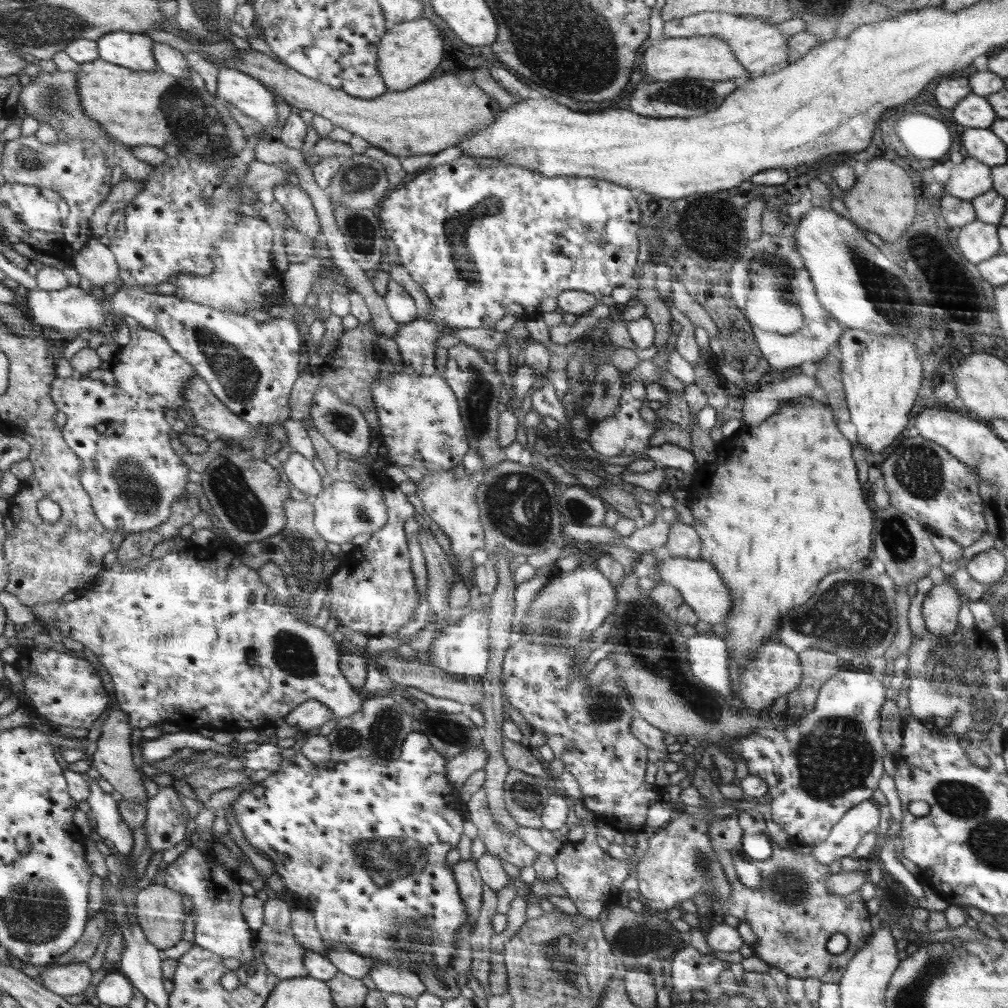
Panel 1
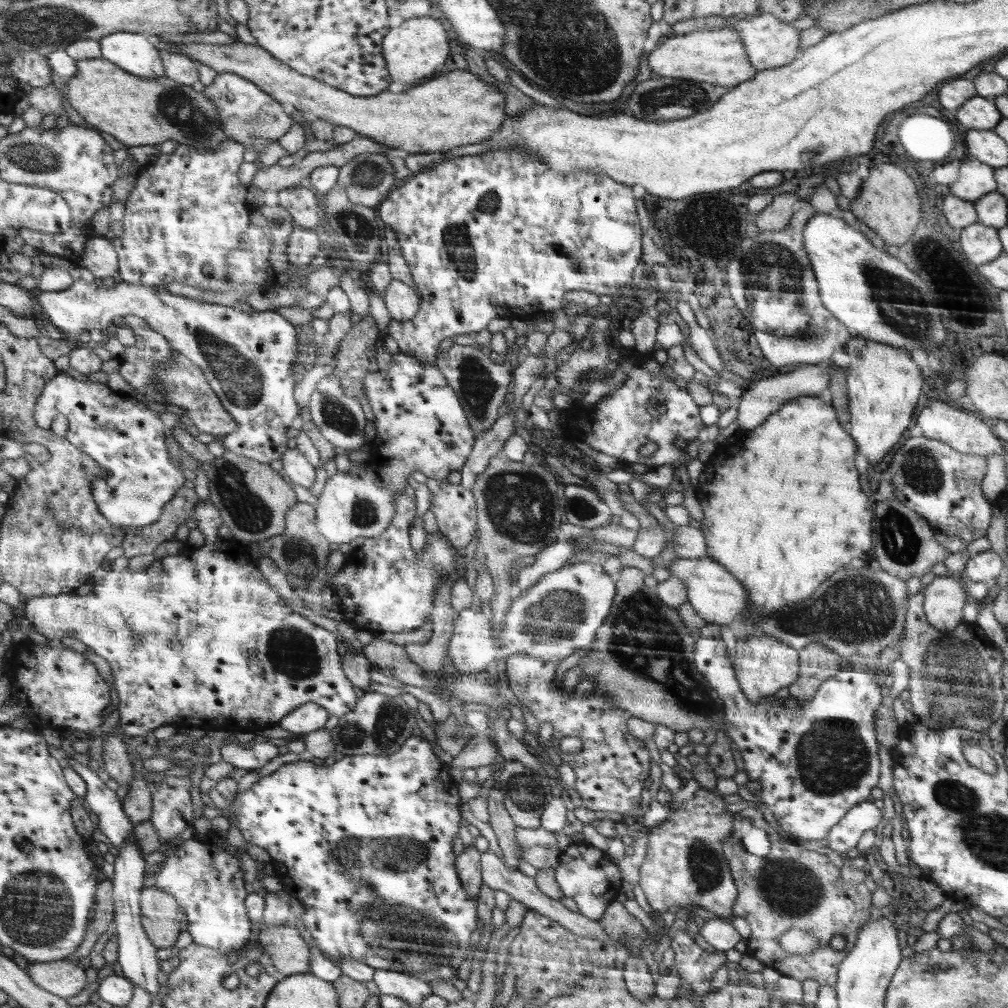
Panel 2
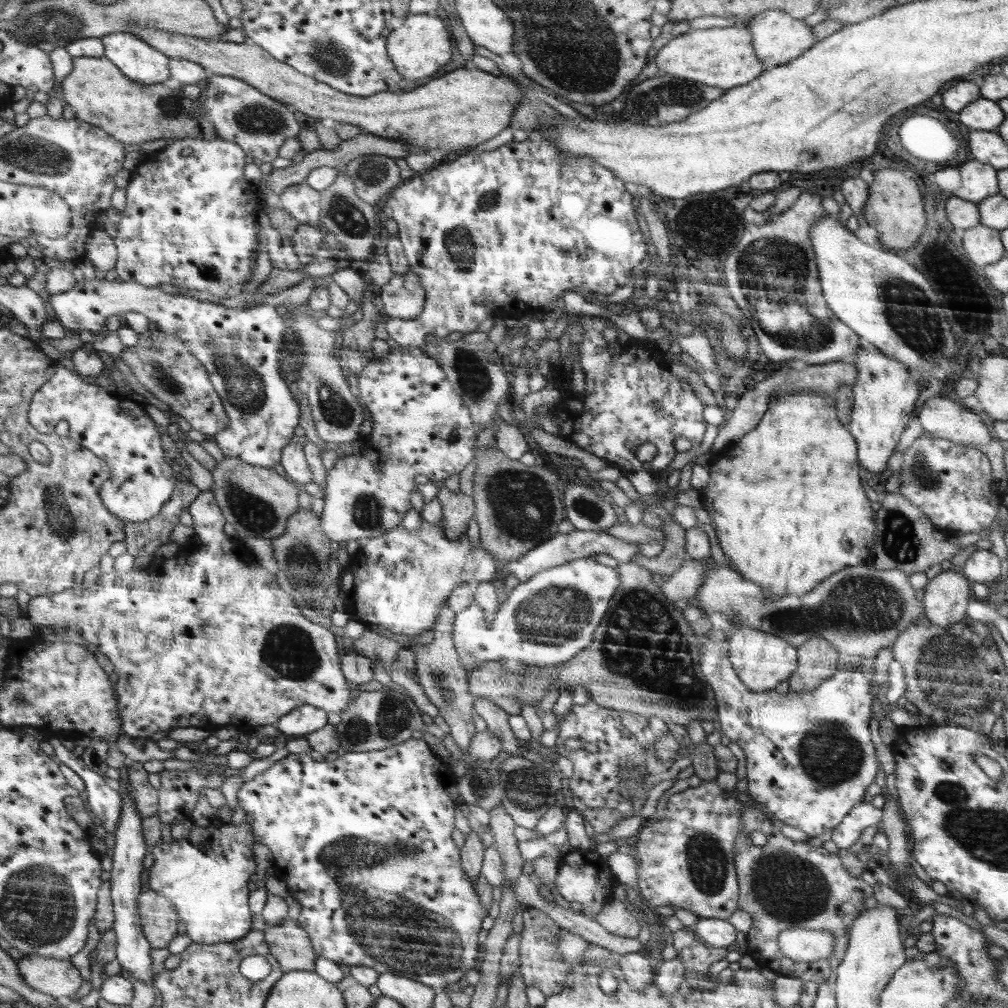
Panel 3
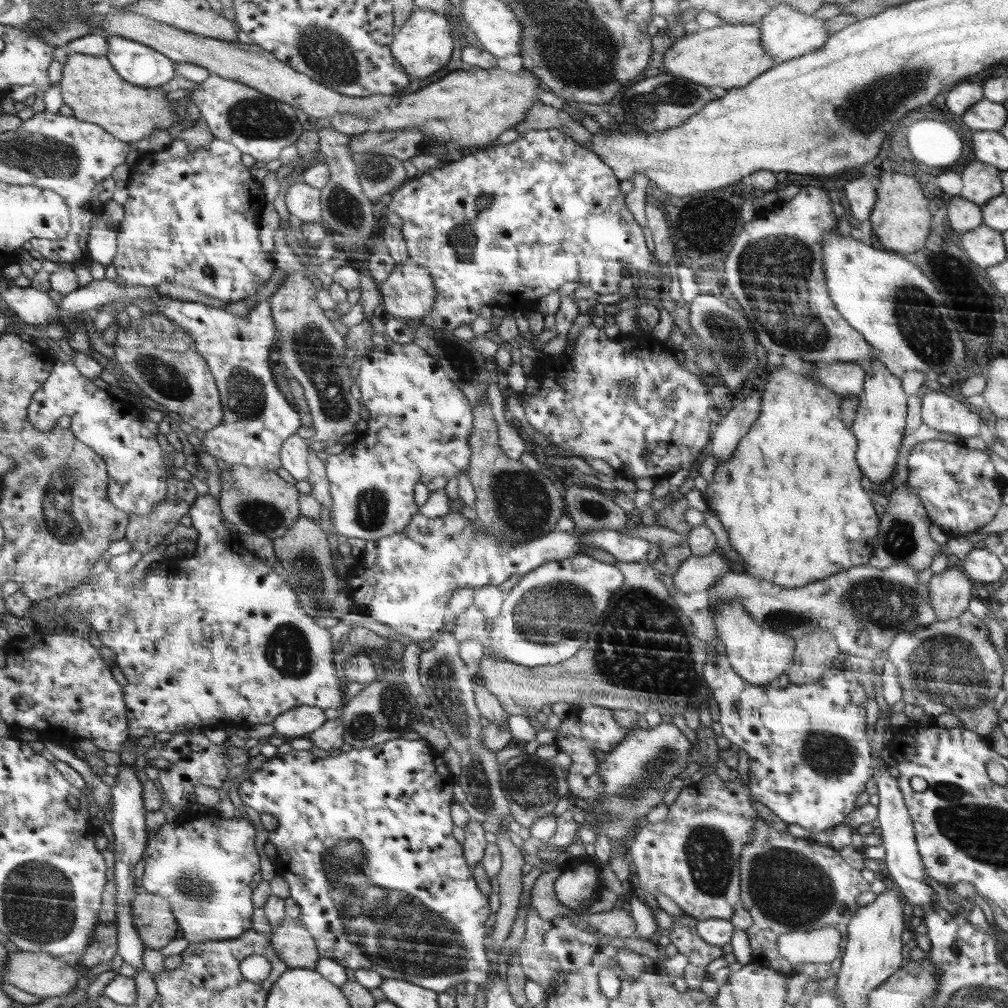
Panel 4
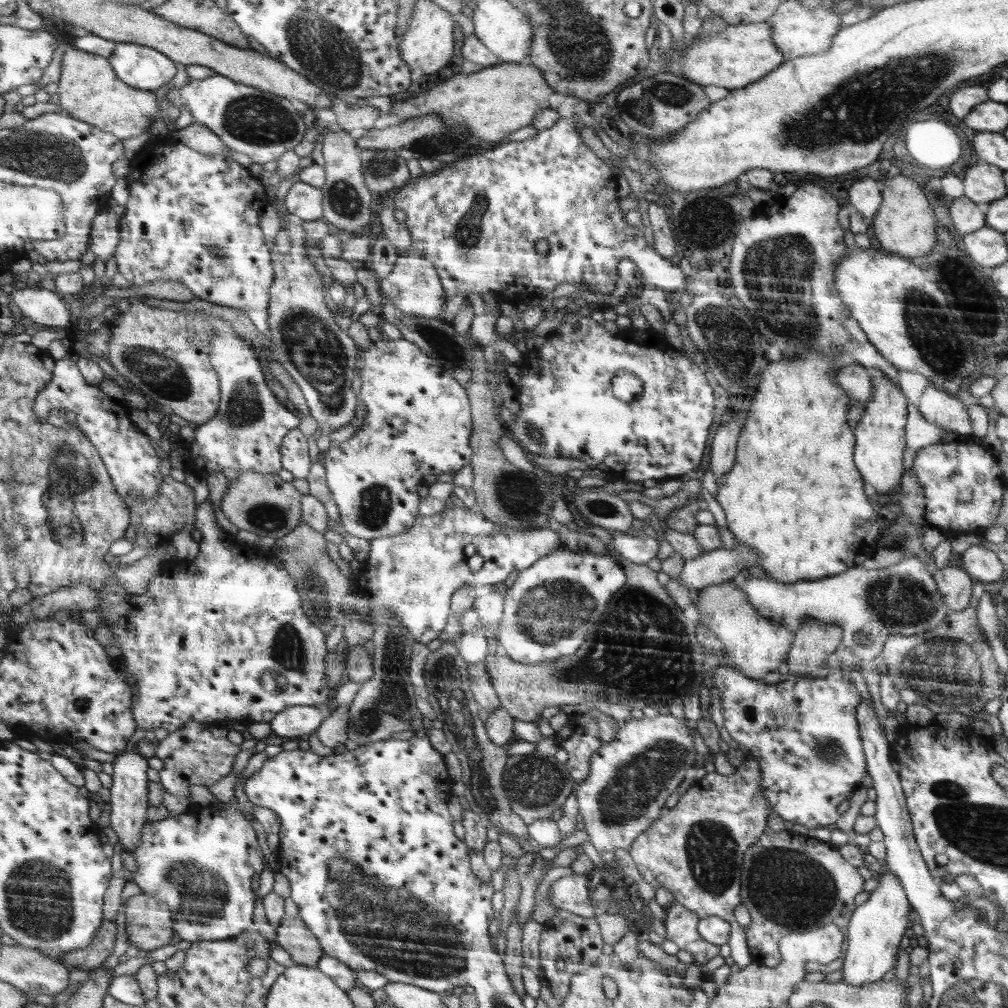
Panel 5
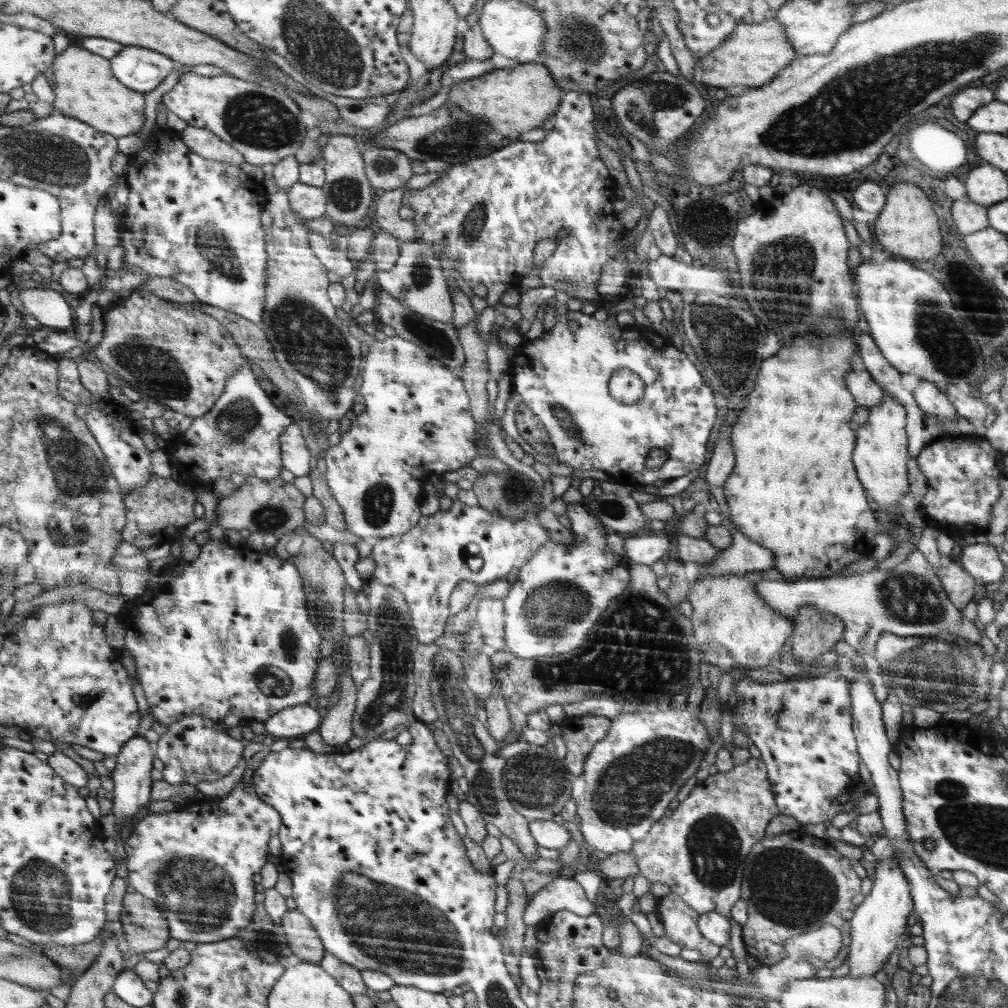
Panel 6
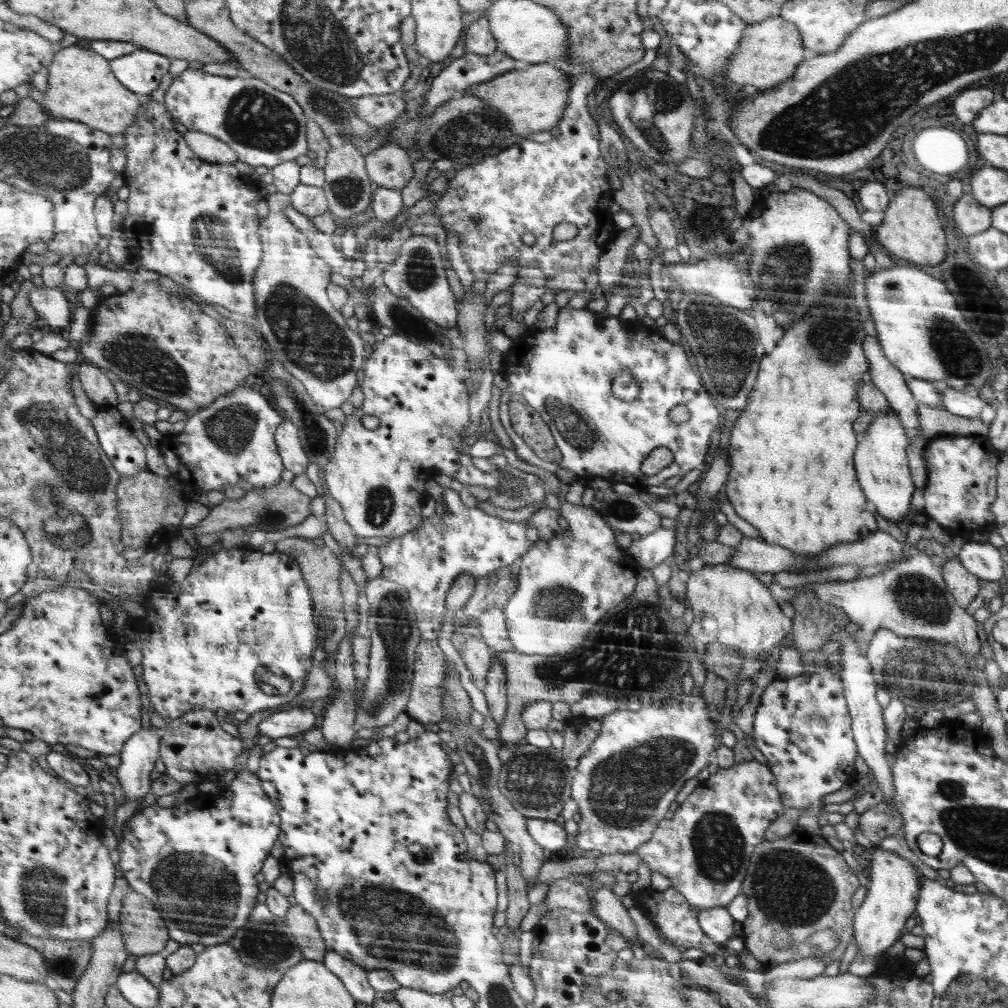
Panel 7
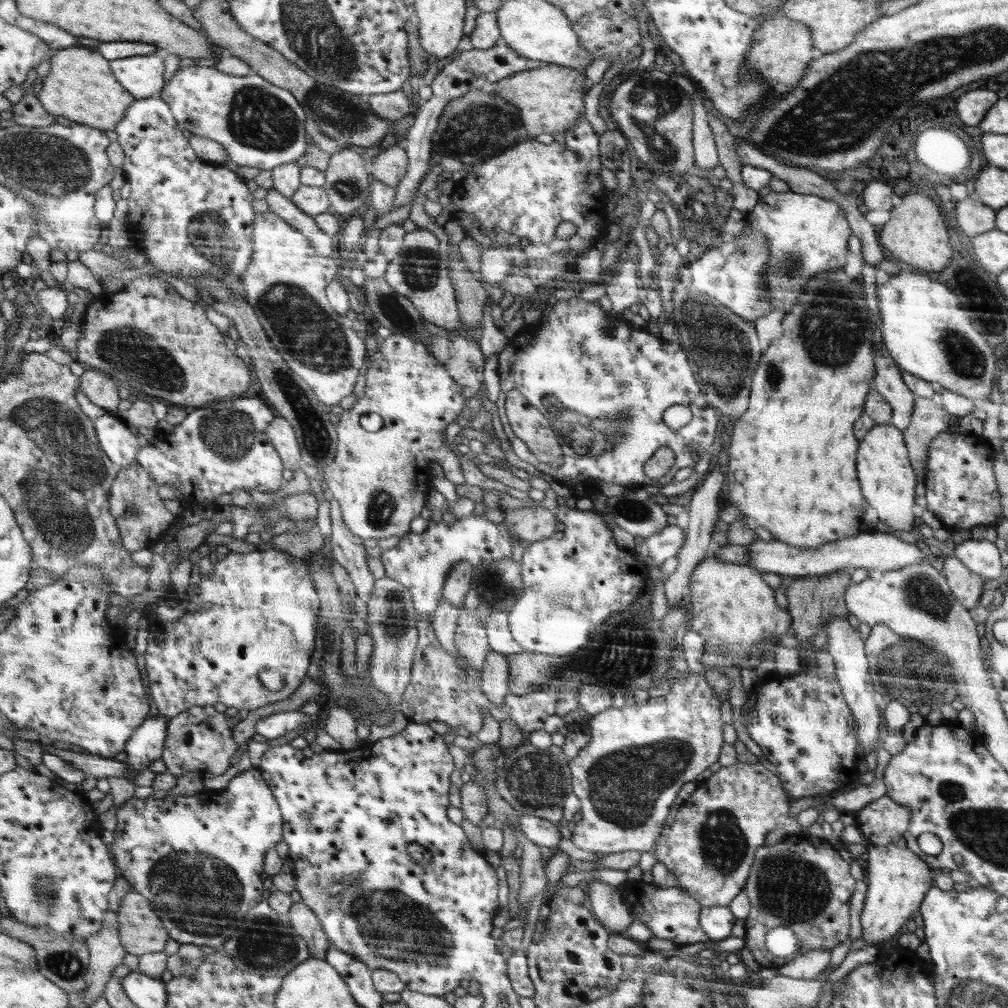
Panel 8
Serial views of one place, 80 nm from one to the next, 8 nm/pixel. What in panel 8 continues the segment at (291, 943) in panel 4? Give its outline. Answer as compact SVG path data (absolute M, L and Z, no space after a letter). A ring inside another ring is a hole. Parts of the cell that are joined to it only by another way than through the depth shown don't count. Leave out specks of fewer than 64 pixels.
M293 903L288 913L290 924L304 940L310 958L325 960L332 945L314 911L304 903Z

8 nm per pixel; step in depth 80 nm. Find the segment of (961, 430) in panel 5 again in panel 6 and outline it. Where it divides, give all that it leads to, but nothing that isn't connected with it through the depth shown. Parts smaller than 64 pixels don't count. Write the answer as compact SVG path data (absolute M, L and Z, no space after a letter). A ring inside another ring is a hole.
M920 381L913 397L923 411L937 416L945 423L955 421L959 417L949 396L944 394L939 386L936 388L933 382Z

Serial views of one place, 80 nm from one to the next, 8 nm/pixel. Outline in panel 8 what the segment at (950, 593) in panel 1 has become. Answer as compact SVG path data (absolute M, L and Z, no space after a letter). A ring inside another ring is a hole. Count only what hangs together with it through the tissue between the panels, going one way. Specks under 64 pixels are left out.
M953 554L945 558L942 572L957 601L960 601L966 608L973 609L978 606L978 600L982 598L982 587L985 582L983 577L972 572Z

